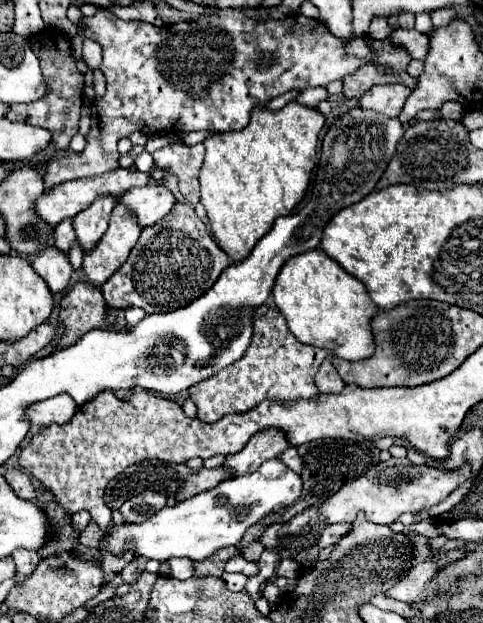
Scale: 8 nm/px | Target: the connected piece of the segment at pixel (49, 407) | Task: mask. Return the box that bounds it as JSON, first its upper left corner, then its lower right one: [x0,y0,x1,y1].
[28,394,76,426]

